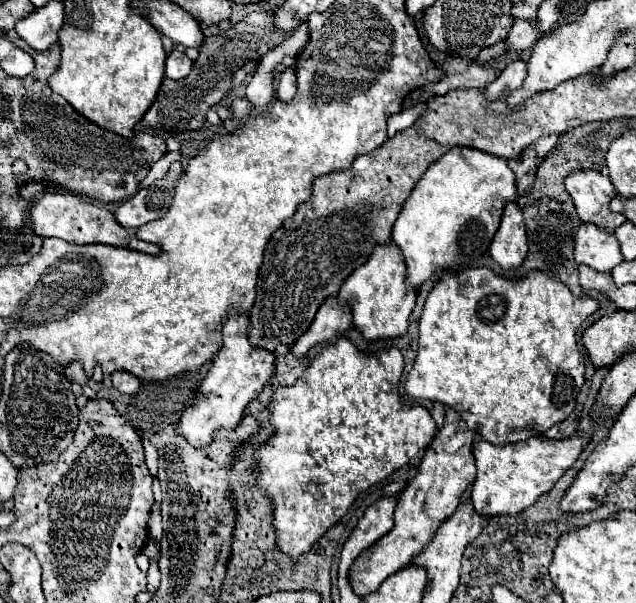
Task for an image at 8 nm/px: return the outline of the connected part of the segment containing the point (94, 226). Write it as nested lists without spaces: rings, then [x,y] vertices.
[[[68,190],[64,192],[46,192],[30,210],[30,222],[34,232],[38,232],[38,236],[48,238],[62,238],[66,242],[72,244],[110,244],[110,246],[122,246],[122,248],[132,248],[138,252],[146,252],[146,254],[158,254],[162,248],[158,244],[150,244],[144,242],[140,238],[136,238],[134,232],[126,230],[124,226],[120,226],[114,218],[114,214],[110,210],[106,210],[106,206],[100,206],[96,202],[88,202],[78,194],[72,194]]]

